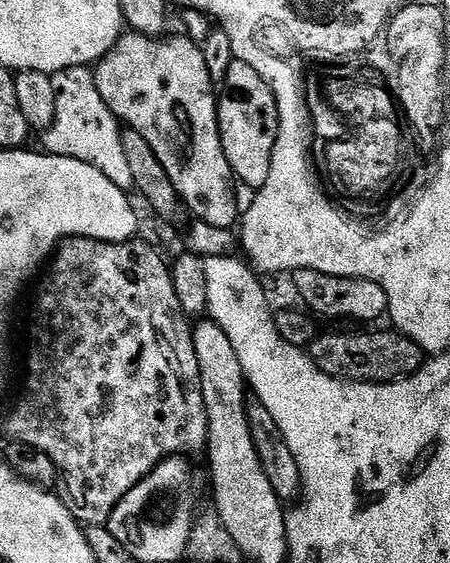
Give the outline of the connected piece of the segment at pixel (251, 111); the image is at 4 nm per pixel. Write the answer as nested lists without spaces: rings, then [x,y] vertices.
[[[235,58],[233,62],[226,71],[226,96],[223,94],[218,104],[222,144],[233,174],[239,180],[242,178],[251,189],[257,189],[262,187],[270,176],[281,113],[278,111],[274,90],[264,81],[261,73],[240,58]]]

